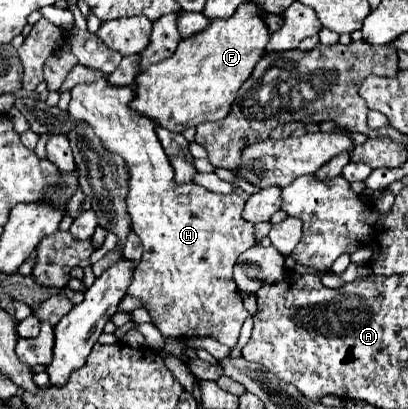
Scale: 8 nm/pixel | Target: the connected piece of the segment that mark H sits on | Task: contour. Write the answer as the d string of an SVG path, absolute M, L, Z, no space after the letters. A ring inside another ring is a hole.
M98 79L94 83L76 85L70 93L70 117L90 123L102 145L110 153L116 153L124 159L130 175L126 205L132 219L132 229L140 237L144 253L136 267L132 285L128 287L128 295L142 301L142 307L150 313L152 323L156 325L156 329L160 329L164 337L184 341L192 337L212 337L222 345L234 349L236 339L240 335L240 327L248 317L248 311L242 305L242 297L238 295L238 287L232 279L232 267L238 255L256 243L254 225L248 225L248 221L244 221L242 217L246 203L244 197L240 197L238 193L218 195L196 183L176 183L174 169L154 133L154 123L130 107L134 99L132 89L110 87L106 79Z

